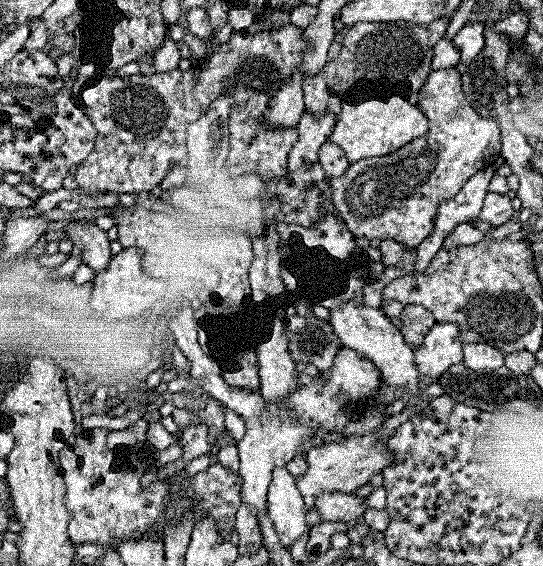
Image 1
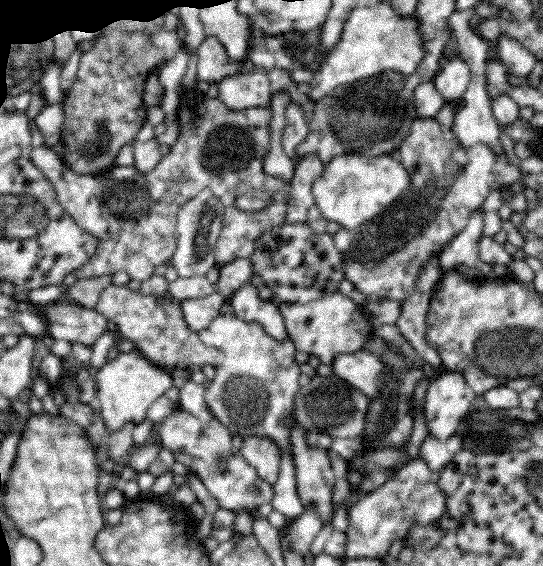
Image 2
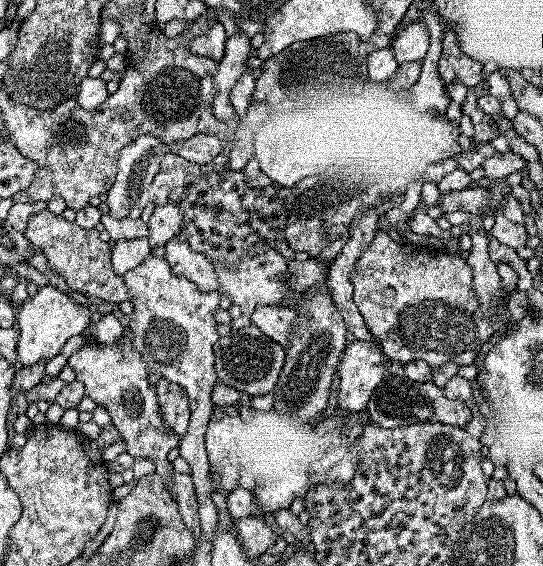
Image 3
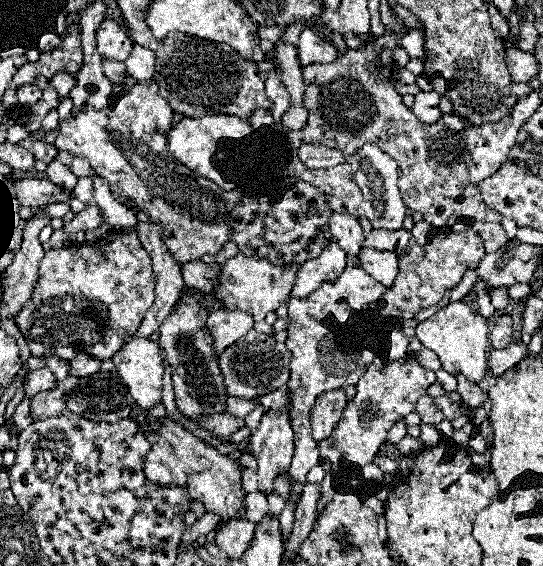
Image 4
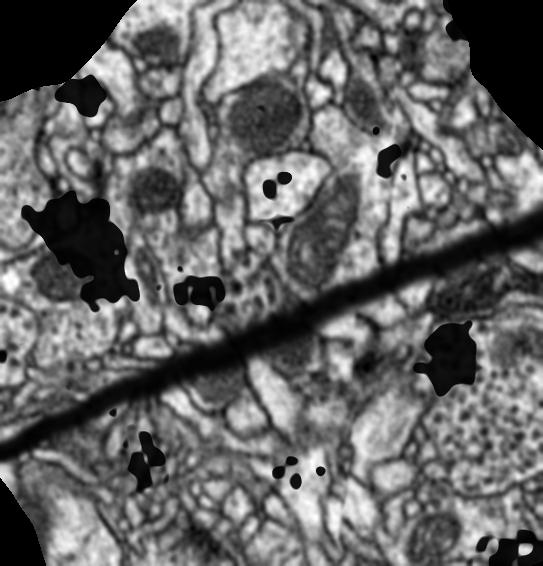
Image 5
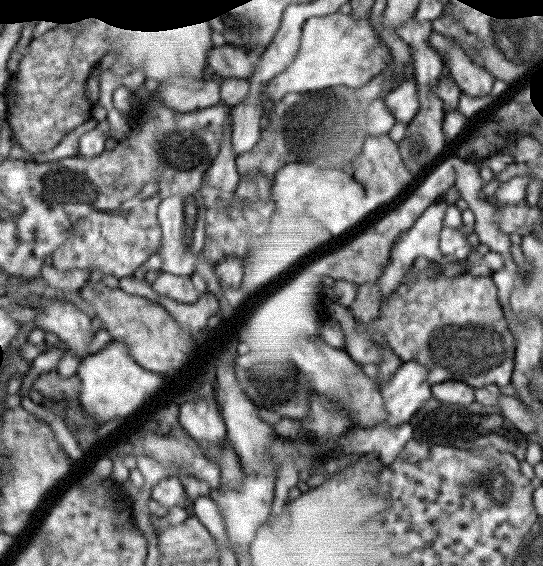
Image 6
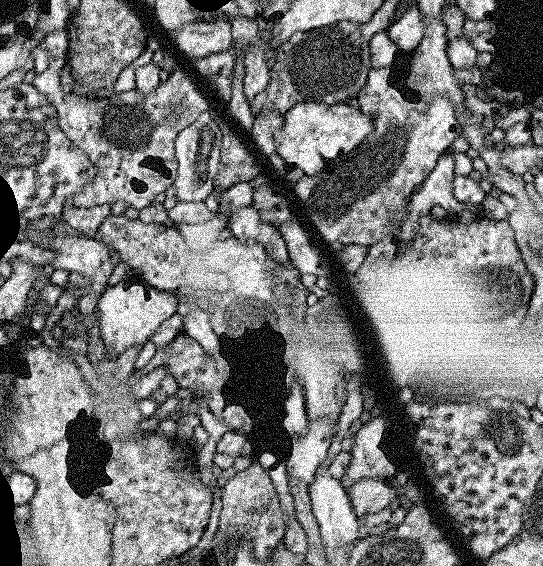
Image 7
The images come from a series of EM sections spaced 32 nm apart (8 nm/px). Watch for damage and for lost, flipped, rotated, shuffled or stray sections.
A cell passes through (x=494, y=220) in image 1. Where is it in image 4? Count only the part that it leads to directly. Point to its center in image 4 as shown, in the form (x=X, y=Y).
(x=88, y=219)

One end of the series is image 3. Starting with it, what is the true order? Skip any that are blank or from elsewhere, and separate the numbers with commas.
3, 4, 2, 7, 6, 5, 1

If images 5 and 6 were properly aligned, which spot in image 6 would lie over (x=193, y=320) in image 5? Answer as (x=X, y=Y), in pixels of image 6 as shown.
(x=224, y=275)

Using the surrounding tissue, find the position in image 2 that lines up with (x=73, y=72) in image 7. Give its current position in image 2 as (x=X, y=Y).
(x=69, y=148)

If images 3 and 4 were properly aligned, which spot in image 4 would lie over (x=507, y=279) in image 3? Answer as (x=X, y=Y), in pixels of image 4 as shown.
(x=2, y=268)

